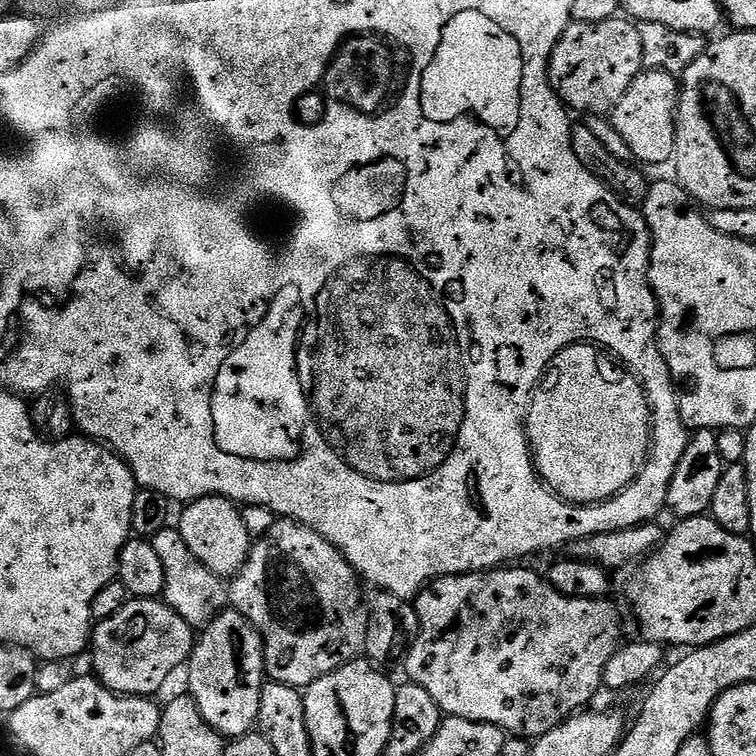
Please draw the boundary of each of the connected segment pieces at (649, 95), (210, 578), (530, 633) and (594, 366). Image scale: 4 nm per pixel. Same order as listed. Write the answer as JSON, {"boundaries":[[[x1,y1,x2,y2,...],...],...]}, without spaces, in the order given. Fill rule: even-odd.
{"boundaries":[[[649,68,630,82,630,90,622,94,622,102,618,102,616,109,610,113,614,130,622,134,626,146,630,146,633,157,641,165,664,164,667,160,669,163,675,157,676,106,679,103,680,80,671,72]],[[169,526,158,530,151,536,154,551,162,561,165,571,163,601,169,604,187,624,203,626,209,624,220,612,229,607,228,588,221,577,212,573,209,568,194,554,190,554,190,546,186,546,186,538,182,538,179,527]],[[501,566,482,572,466,572,463,576,441,576,421,588,414,600,418,631,408,655,402,661,402,667,408,671,407,679,411,683,422,686,422,690,426,690,430,698,434,698,441,713,493,724,503,728,509,736,535,738,554,730,554,726,558,726,569,716,574,716,591,705,588,703,595,698,596,691,601,691,604,683,606,662,614,658,617,648,622,643,622,637,620,637,620,616,616,613,615,606,611,604,611,599,587,600,577,596,567,596,552,587,541,573,539,576,528,568,520,567,524,566]],[[585,342,582,344,572,344,570,347,562,349,552,360,549,368,533,388,536,389,530,392,531,399,529,399,526,409,526,431,528,434,528,447,532,449,532,462,536,466,536,471,539,472,541,480,543,480,556,495,563,498,563,500,567,500,570,504,601,504,602,501,618,495,626,486,630,486,630,482,636,479,638,473,644,469,644,463,648,461,648,445,652,442,650,396,649,393,645,392,640,379,632,375,627,367,617,363,611,355,601,351,597,345,591,342],[551,392,556,395,556,404,550,405,549,408,543,408,536,400,546,399]]]}

